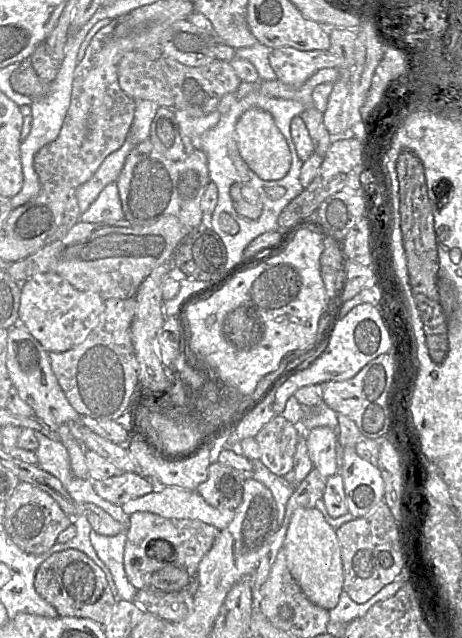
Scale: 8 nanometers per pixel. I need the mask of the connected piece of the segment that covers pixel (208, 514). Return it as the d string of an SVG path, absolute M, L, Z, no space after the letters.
M155 486L151 493L130 500L121 508L128 515L145 511L164 518L198 519L219 530L223 530L232 522L235 512L235 510L215 508L209 505L196 490L178 486Z

